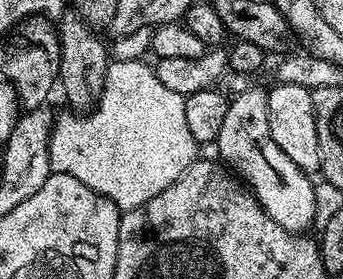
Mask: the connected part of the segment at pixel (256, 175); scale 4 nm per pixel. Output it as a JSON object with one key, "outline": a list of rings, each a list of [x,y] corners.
{"outline":[[[252,85],[247,91],[234,96],[229,102],[229,113],[225,113],[225,121],[221,125],[221,133],[217,140],[219,147],[218,158],[246,186],[252,195],[258,199],[259,204],[287,231],[296,233],[306,232],[307,226],[315,219],[315,187],[311,184],[312,176],[308,172],[302,171],[297,164],[285,155],[283,150],[273,141],[269,133],[269,105],[267,104],[267,91],[259,88],[258,85]]]}

